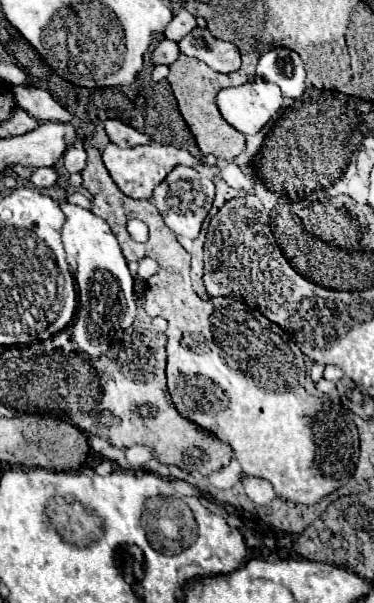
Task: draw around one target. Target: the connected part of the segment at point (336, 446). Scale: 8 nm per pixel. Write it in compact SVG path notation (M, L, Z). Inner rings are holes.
M86 146L86 152L88 164L80 174L84 178L82 186L94 196L90 210L108 222L126 260L140 260L150 256L160 264L158 274L146 282L148 286L144 292L144 310L150 318L162 316L168 320L166 378L176 410L190 422L226 442L234 450L234 456L240 462L244 474L270 480L276 496L282 500L312 506L320 502L320 498L346 484L358 464L358 436L352 424L352 414L344 408L332 408L328 398L314 398L304 390L304 386L298 382L306 378L304 354L292 340L282 334L276 324L272 324L258 310L252 310L234 298L210 298L206 302L200 300L190 284L190 254L180 246L176 234L164 224L158 208L150 200L126 198L126 194L122 194L110 178L100 152L92 146ZM130 218L138 218L148 224L150 236L144 244L138 244L130 238L126 230L126 222Z

